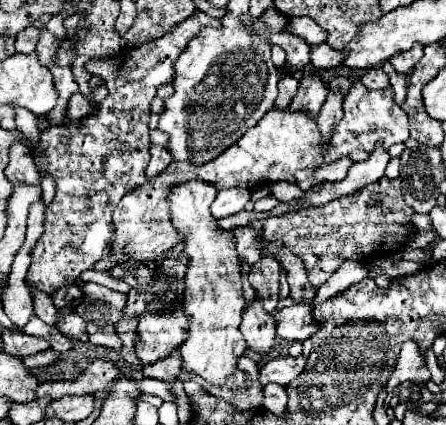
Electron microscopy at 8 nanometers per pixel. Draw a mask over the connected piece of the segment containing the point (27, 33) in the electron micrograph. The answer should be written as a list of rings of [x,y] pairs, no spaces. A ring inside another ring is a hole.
[[[36,26],[24,28],[18,36],[16,36],[16,52],[20,54],[32,54],[36,48],[36,40],[40,36],[40,30]]]

